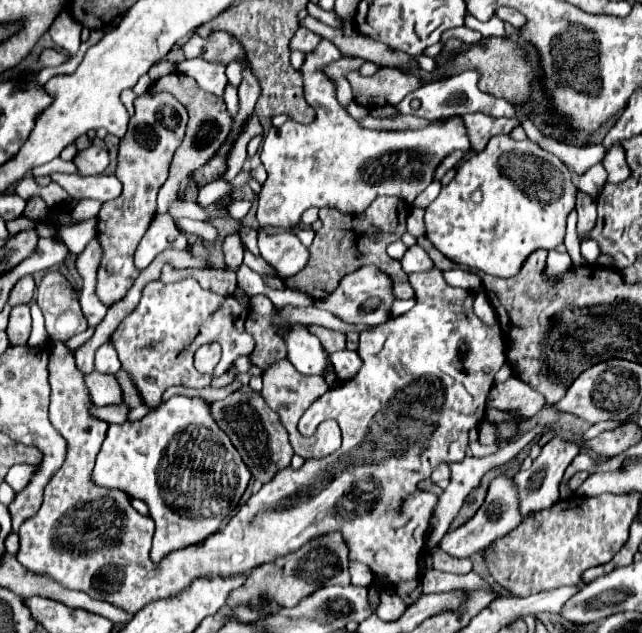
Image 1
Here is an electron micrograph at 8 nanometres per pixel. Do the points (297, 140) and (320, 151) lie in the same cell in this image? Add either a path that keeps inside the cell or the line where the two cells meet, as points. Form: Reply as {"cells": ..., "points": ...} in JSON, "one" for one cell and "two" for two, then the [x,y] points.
{"cells":"one","points":[[325,147]]}

